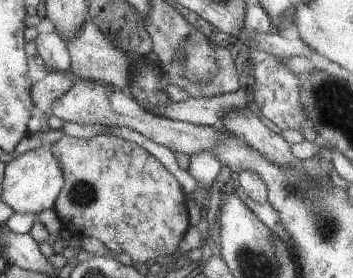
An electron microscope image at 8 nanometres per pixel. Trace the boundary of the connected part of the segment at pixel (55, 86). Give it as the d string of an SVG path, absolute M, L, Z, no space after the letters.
M47 71L45 78L31 86L31 99L44 113L50 115L50 106L73 84L74 80L62 71Z

